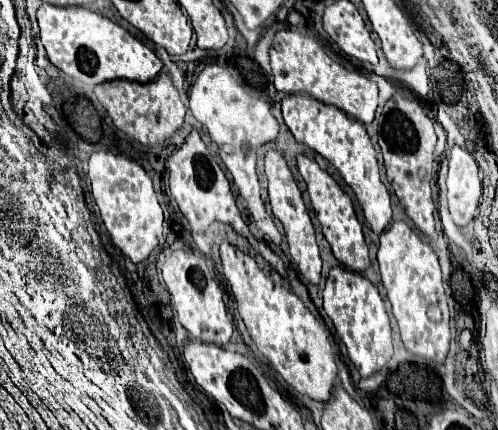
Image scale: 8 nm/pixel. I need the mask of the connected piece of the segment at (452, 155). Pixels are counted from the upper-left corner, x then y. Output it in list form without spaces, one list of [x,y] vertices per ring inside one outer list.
[[[455,146],[449,152],[449,174],[447,174],[447,200],[449,212],[457,226],[467,226],[479,208],[481,178],[475,158]]]

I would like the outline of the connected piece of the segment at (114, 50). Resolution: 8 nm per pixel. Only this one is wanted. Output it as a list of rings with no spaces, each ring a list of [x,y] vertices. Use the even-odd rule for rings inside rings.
[[[41,4],[37,10],[37,22],[41,28],[41,42],[51,64],[63,70],[67,76],[73,76],[85,84],[95,86],[117,78],[149,82],[159,74],[163,66],[151,48],[91,8]]]

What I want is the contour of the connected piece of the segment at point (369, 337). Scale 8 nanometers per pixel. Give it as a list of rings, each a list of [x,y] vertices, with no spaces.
[[[343,266],[331,268],[323,290],[323,310],[333,320],[335,332],[347,346],[347,354],[361,376],[371,376],[389,362],[393,356],[389,316],[379,290],[365,276],[355,274]]]

